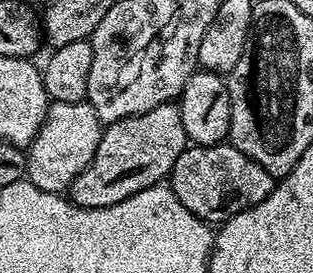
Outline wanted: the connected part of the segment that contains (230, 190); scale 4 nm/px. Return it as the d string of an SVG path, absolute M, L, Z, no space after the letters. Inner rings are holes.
M230 143L221 145L191 145L173 163L169 184L173 195L181 199L181 204L189 207L195 217L208 223L222 223L233 215L261 203L275 190L276 178L261 167L249 155L237 151Z

